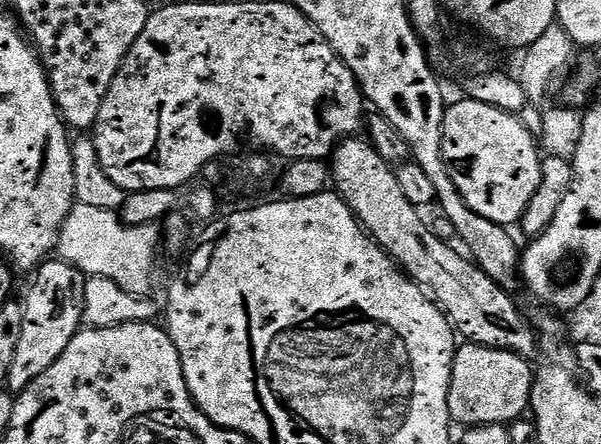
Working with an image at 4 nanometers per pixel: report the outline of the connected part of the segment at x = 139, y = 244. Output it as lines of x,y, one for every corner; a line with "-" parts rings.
74,202
55,251
60,262
70,263
86,277
115,281
127,293
148,296
157,275
157,250
162,247
163,231
157,223
127,225
117,211

